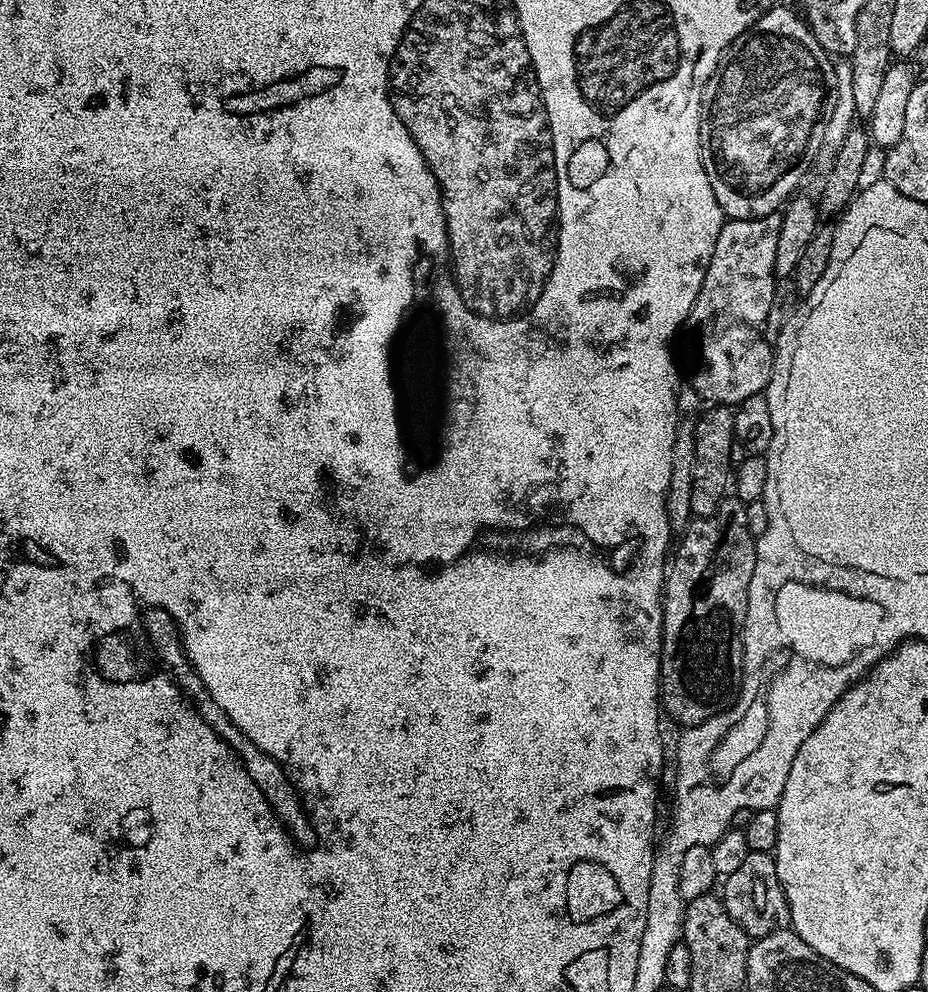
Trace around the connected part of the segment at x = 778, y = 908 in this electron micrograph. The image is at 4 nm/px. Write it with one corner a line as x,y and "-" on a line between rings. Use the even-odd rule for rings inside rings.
748,852
742,866
734,870
734,874
723,877
724,892
722,899
730,918
742,926
749,938
759,938
766,934
774,934
778,930
789,927
792,915
788,909
788,899
784,893
782,882
778,878
776,858
770,852

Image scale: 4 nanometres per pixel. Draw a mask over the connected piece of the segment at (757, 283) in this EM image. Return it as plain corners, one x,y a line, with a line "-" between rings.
771,212
769,216
759,216
749,220
728,220
718,234
718,242
714,242
714,254
710,258
710,266
706,266
706,278
702,278
702,290
698,290
698,298
692,307
690,325
696,331
696,369
692,372
692,388
701,396
708,400
712,406
735,406
742,403
746,398
759,396
765,391
772,377
772,354
773,345
768,344
760,337
760,331
764,328
764,323
772,316
772,303
774,302
774,290
776,289
777,274
774,266
774,254
778,254
778,230
780,229
781,213

